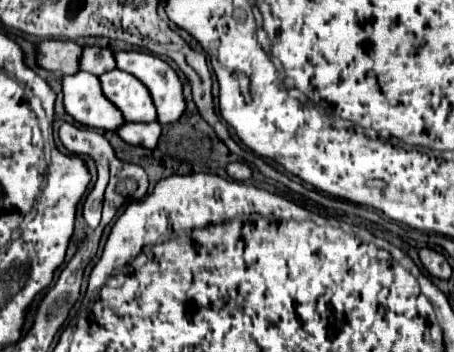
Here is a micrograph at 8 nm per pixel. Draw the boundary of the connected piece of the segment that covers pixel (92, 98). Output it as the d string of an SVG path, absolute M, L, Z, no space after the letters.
M90 72L62 76L62 94L66 114L70 114L82 126L116 130L124 124L122 112L106 100L98 78Z

